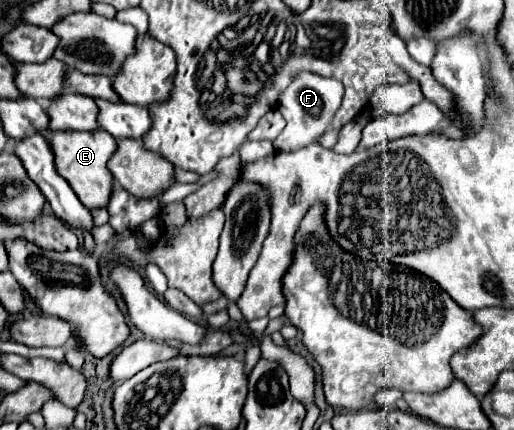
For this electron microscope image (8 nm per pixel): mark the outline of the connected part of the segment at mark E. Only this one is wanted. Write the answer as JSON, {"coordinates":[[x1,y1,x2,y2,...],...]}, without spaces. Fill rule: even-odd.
{"coordinates":[[98,129,96,133,50,133,48,131,44,133,44,137,52,141,58,173,68,179,68,183,72,185,78,199,86,205,86,209,106,207,114,185,114,177,106,163,116,151,116,139,104,129]]}

